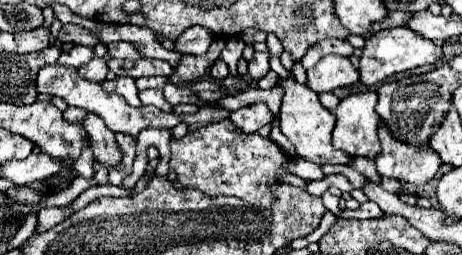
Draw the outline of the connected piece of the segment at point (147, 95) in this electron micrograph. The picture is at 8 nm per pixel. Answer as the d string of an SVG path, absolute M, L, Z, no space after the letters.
M143 90L139 94L139 98L141 98L143 104L153 104L153 106L157 106L163 112L173 112L173 104L169 104L165 100L165 96L163 96L161 90Z

